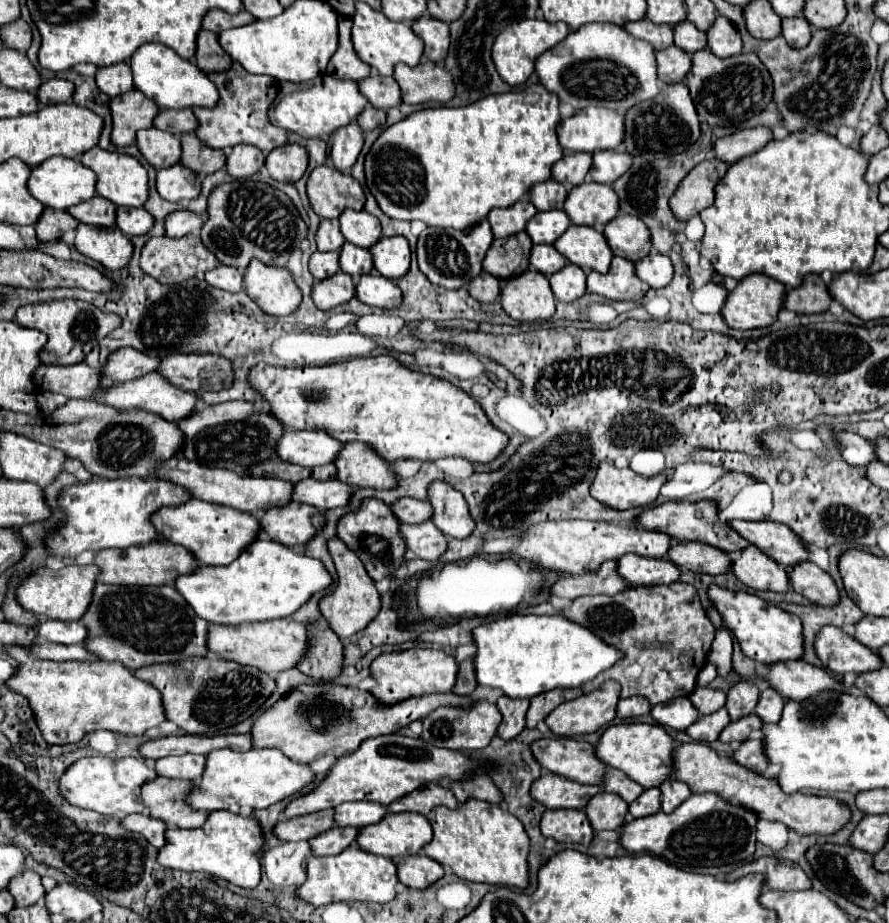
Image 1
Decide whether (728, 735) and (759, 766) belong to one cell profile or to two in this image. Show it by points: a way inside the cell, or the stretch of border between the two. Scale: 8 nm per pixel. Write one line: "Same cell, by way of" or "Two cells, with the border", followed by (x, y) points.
Two cells, with the border (736, 746), (740, 743), (743, 743), (744, 741), (747, 741), (750, 738), (751, 733), (753, 731), (761, 729)

